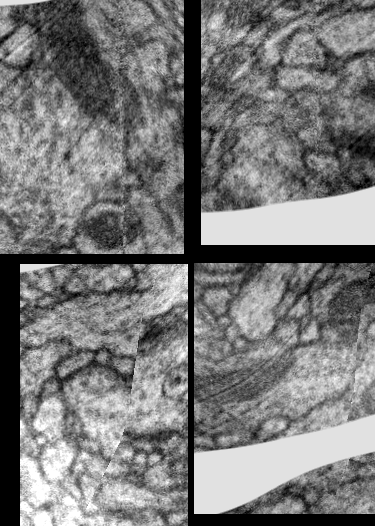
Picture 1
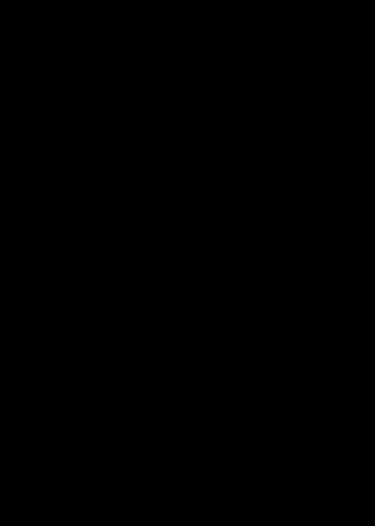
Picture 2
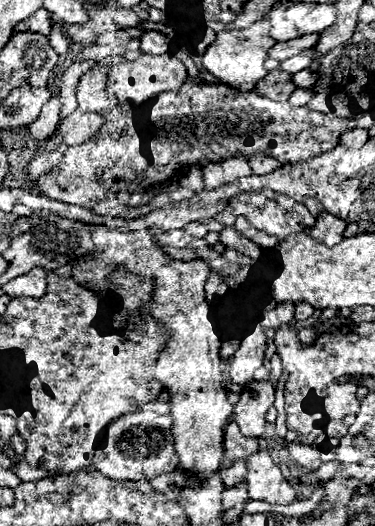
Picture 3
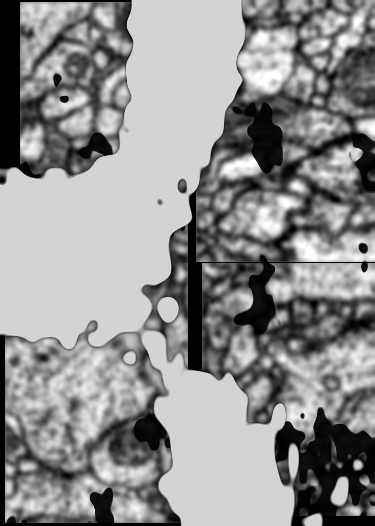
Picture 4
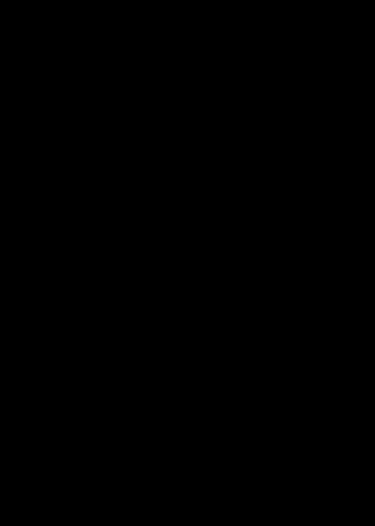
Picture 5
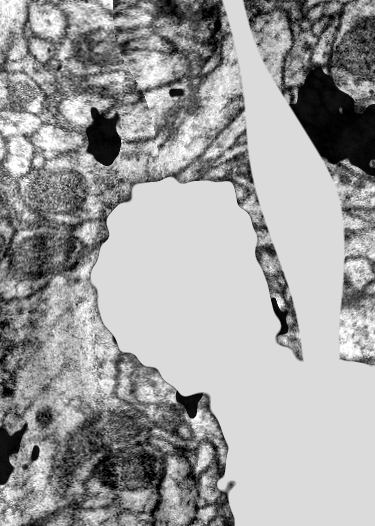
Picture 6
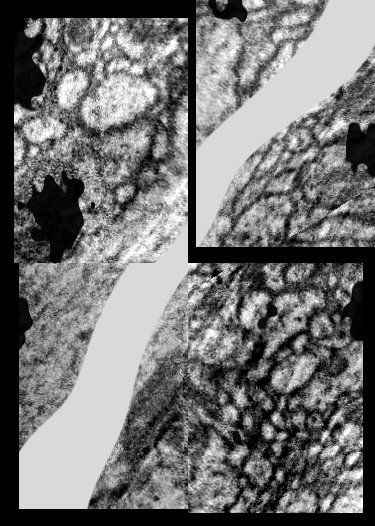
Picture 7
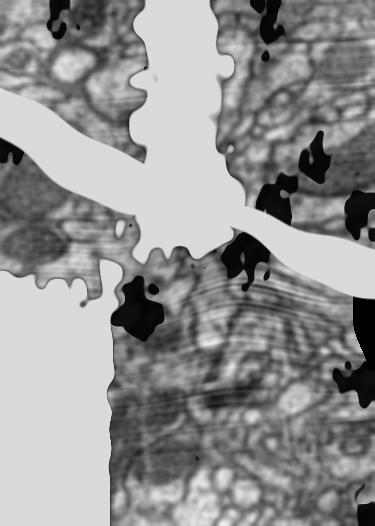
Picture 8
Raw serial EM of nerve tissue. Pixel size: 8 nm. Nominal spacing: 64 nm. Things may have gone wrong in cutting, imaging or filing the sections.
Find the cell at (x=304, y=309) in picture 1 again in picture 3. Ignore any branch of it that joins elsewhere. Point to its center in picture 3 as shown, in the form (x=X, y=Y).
(x=298, y=63)

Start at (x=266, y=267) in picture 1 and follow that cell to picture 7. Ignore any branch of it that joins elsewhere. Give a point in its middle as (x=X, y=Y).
(x=75, y=330)

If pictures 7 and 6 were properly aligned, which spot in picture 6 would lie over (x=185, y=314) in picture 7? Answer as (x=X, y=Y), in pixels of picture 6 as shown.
(x=98, y=366)

